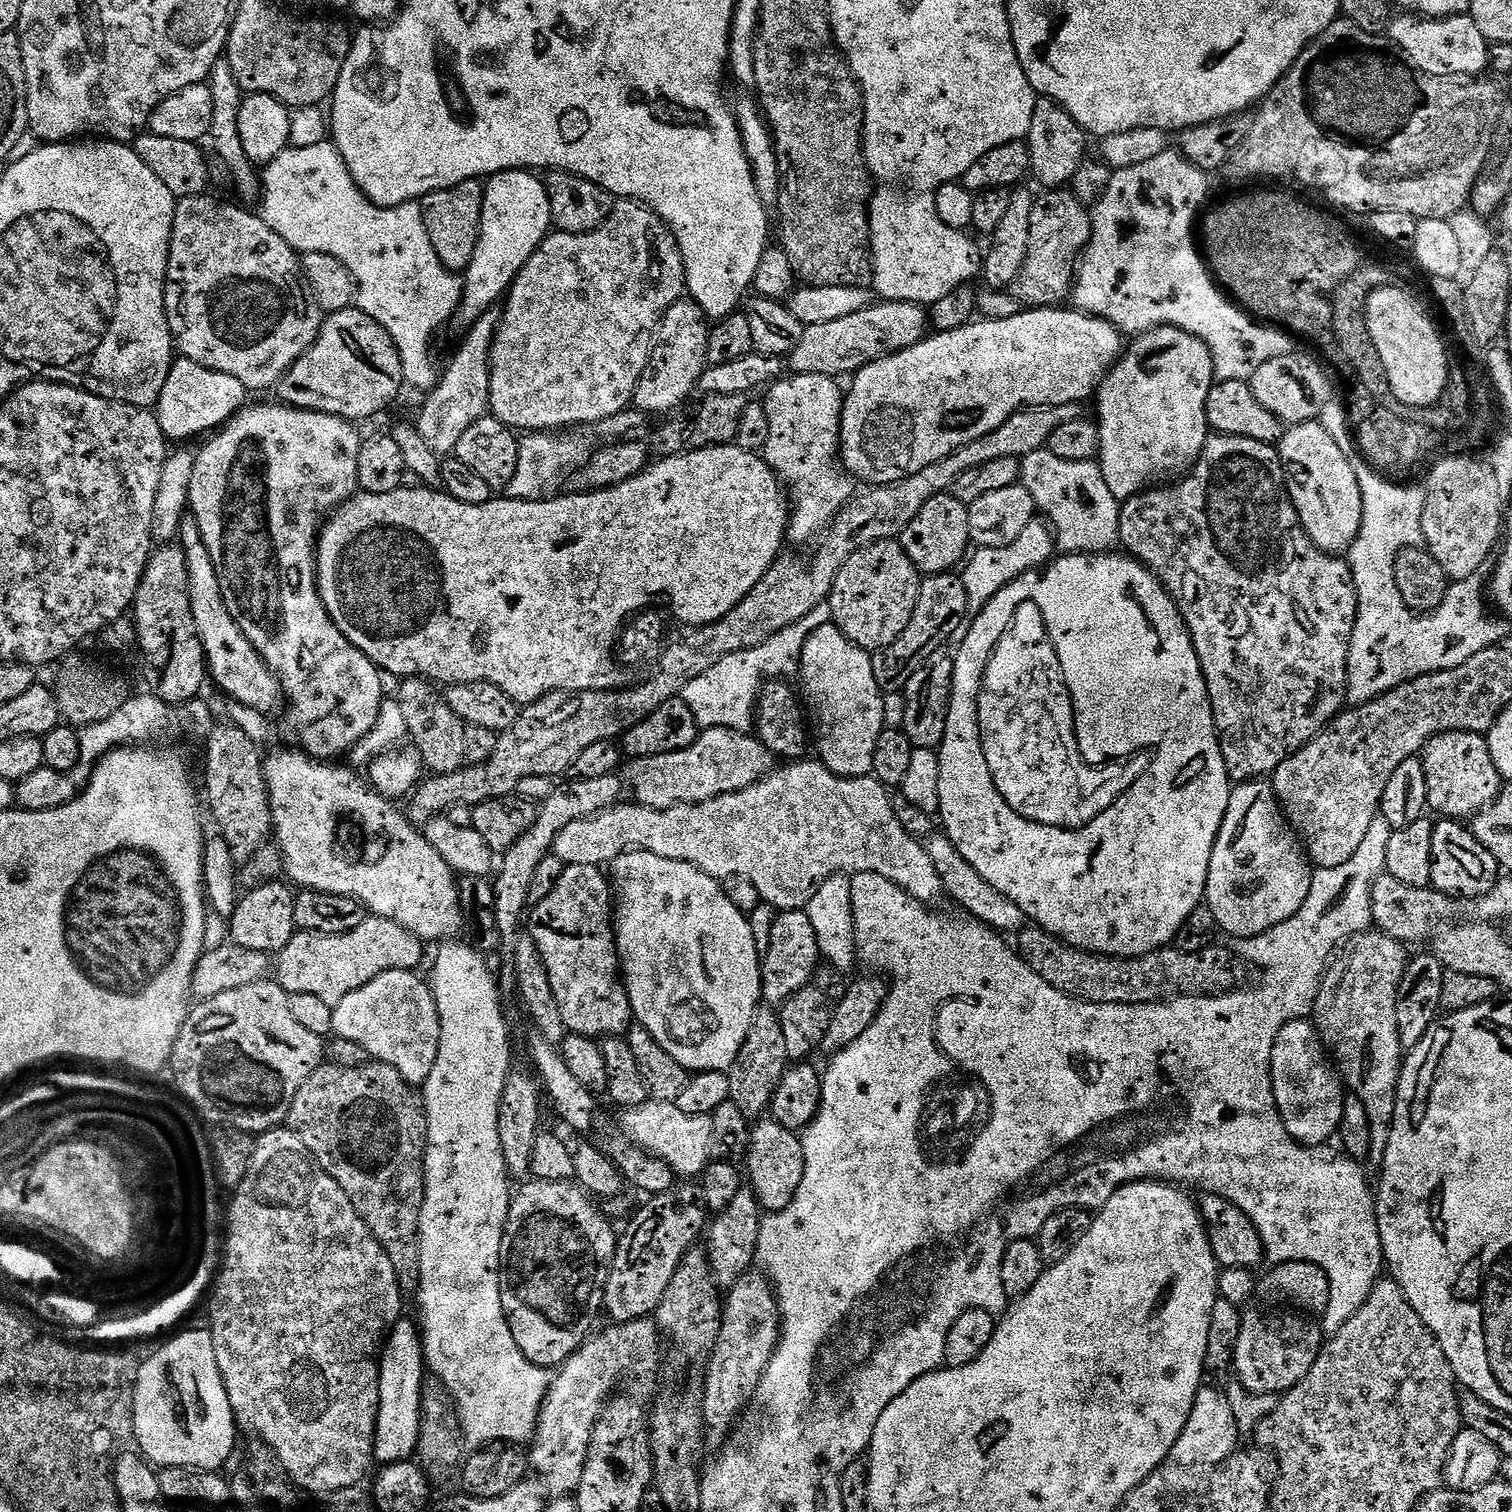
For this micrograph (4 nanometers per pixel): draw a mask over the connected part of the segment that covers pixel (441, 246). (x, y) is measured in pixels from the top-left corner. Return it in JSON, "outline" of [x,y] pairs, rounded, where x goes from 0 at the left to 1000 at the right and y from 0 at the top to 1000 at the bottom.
{"outline":[[[309,119],[300,124],[293,124],[289,127],[285,127],[280,130],[280,146],[283,148],[284,160],[287,160],[287,165],[290,171],[299,180],[306,181],[311,176],[313,171],[313,165],[317,159],[317,145],[319,144],[319,136],[320,136],[320,122],[317,119]]]}

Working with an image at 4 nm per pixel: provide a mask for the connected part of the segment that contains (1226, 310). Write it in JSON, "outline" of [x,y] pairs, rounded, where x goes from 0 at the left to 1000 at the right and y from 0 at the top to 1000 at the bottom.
{"outline":[[[773,99],[766,102],[766,104],[761,104],[759,107],[753,107],[753,110],[737,112],[737,113],[735,114],[731,126],[728,129],[728,132],[724,134],[724,137],[722,138],[722,157],[720,160],[716,171],[714,173],[713,179],[709,188],[708,198],[708,200],[712,200],[710,202],[711,202],[714,206],[719,206],[720,209],[725,209],[728,212],[734,213],[743,221],[746,221],[746,220],[749,220],[748,221],[753,221],[760,220],[762,217],[769,217],[771,216],[784,218],[787,221],[792,222],[799,230],[802,235],[802,245],[805,252],[825,252],[836,239],[839,239],[840,237],[847,237],[849,235],[854,233],[856,230],[856,228],[854,228],[855,223],[846,216],[831,213],[829,210],[826,209],[822,204],[818,202],[810,195],[807,188],[802,185],[801,180],[799,179],[799,175],[797,175],[794,165],[790,158],[790,149],[792,147],[792,141],[797,137],[796,132],[799,130],[799,119],[800,117],[794,111],[788,108],[785,104],[781,103],[780,100],[778,99]]]}

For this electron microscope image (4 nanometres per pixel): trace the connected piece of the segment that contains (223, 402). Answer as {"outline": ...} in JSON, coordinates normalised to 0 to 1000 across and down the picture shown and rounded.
{"outline":[[[124,236],[117,237],[112,245],[110,255],[106,261],[104,277],[109,288],[114,292],[124,292],[124,290],[140,283],[151,280],[165,262],[157,250],[150,249],[141,243],[135,243]]]}

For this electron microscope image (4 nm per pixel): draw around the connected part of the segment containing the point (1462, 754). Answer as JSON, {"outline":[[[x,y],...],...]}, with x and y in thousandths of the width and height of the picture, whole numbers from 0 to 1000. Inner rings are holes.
{"outline":[[[956,484],[954,487],[948,489],[943,495],[943,510],[944,512],[944,534],[946,536],[950,536],[952,540],[961,540],[963,542],[970,542],[969,543],[970,543],[972,541],[976,540],[977,537],[981,537],[992,526],[993,521],[992,511],[989,509],[989,503],[987,502],[987,499],[984,495],[983,489],[978,484]]]}

